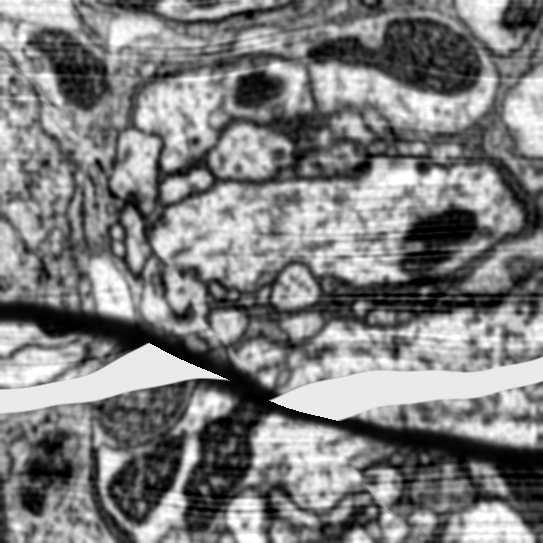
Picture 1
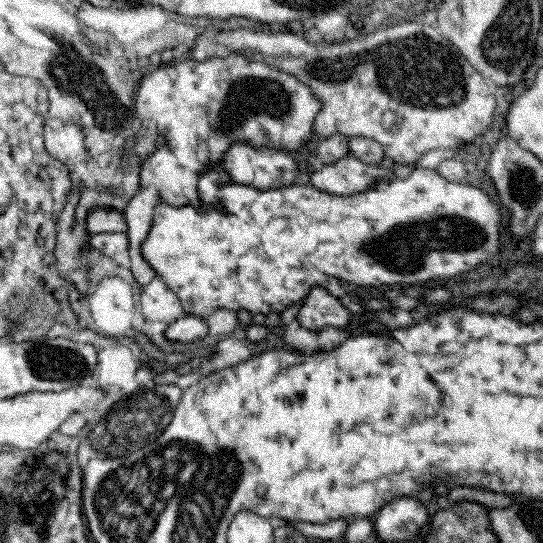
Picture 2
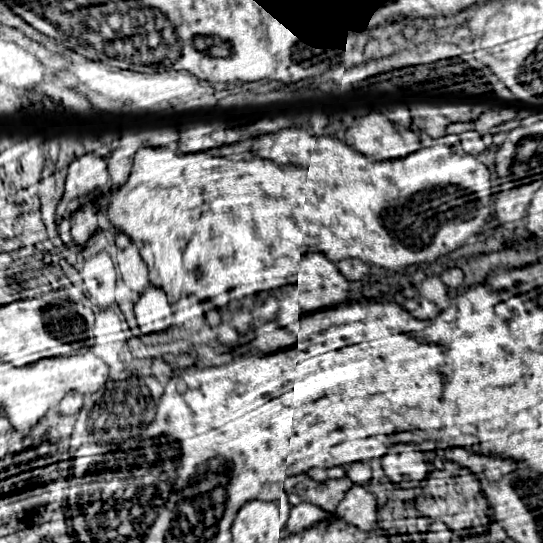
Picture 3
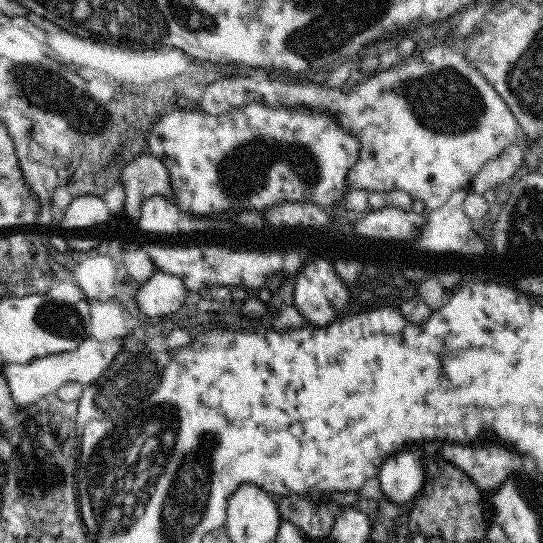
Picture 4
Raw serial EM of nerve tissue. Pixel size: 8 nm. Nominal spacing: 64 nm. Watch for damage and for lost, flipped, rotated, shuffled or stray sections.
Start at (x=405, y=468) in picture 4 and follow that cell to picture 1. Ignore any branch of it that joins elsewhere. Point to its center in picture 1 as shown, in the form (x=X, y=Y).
(x=381, y=486)

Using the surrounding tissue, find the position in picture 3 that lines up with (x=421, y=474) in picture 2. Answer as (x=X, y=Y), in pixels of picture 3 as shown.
(x=418, y=431)

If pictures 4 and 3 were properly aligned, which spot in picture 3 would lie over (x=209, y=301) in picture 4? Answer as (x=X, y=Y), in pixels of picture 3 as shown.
(x=189, y=328)

